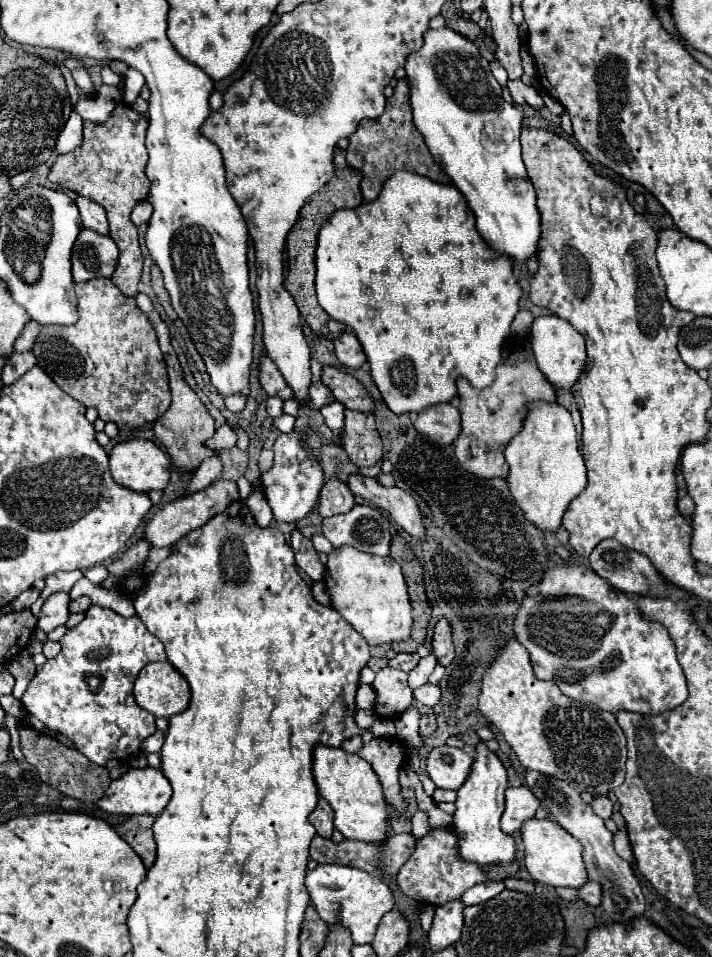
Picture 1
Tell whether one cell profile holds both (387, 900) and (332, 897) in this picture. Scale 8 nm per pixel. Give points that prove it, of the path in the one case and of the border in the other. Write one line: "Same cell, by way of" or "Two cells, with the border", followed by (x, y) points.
Same cell, by way of (378, 898), (367, 898), (348, 891)

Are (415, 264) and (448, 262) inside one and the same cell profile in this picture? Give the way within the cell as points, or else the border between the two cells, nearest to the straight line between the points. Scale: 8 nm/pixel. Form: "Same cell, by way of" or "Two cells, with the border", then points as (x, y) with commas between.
Same cell, by way of (432, 266)

